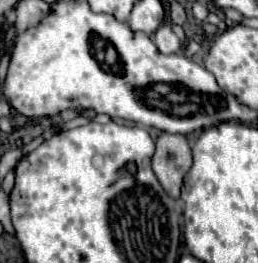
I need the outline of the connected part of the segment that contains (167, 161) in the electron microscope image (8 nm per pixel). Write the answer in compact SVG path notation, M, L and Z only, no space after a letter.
M162 133L156 139L156 155L152 157L152 169L172 199L180 199L182 179L192 167L192 149L184 135Z

